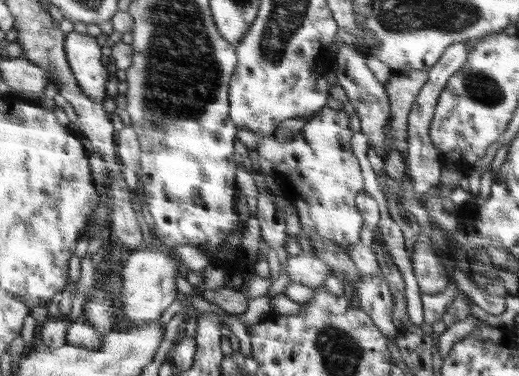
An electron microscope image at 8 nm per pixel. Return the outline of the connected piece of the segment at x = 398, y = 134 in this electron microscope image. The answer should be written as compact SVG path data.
M413 70L409 72L393 72L387 83L384 85L385 93L390 101L390 129L389 136L393 137L394 148L397 149L402 156L406 156L408 148L408 115L413 107L415 98L419 95L421 88L428 80L428 71Z

